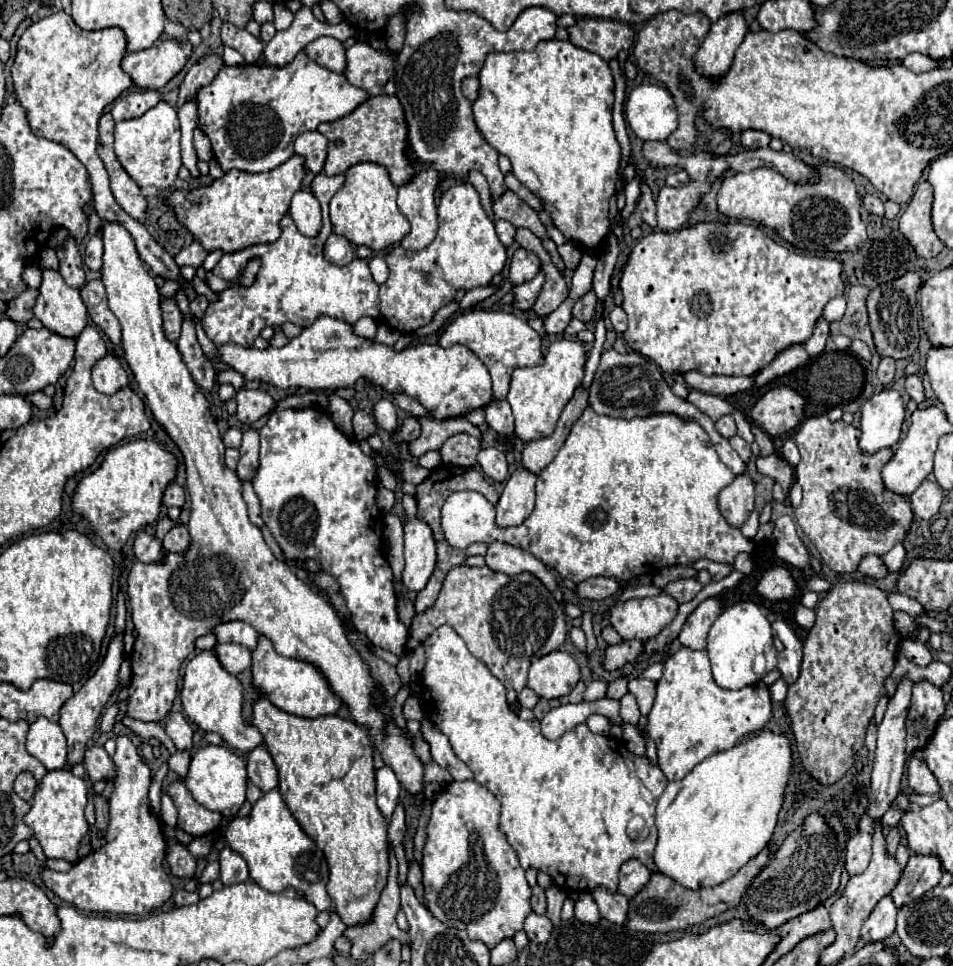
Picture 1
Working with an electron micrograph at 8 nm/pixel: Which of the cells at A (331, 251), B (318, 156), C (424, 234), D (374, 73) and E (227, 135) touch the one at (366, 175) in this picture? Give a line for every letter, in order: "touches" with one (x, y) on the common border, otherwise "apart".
A: touches (344, 236)
B: apart
C: touches (403, 215)
D: apart
E: apart

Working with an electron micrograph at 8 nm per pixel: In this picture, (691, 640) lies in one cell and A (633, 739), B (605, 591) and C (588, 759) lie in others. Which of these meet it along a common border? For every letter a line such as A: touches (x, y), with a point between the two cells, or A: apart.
A: apart
B: apart
C: apart

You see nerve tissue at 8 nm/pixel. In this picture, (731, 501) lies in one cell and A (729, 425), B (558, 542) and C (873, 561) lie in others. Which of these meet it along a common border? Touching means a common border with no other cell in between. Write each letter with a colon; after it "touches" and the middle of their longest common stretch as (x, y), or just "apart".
A: apart
B: touches (719, 508)
C: apart

